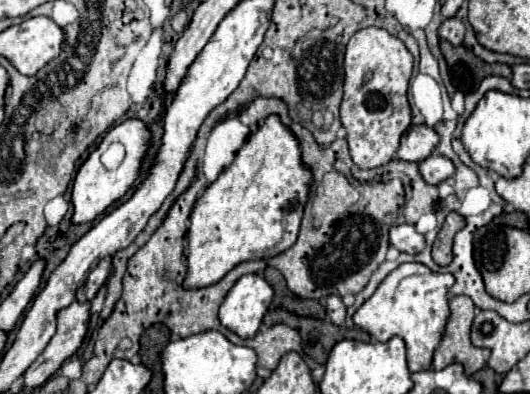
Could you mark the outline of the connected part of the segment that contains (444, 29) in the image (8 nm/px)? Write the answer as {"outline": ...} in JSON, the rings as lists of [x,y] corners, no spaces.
{"outline":[[[446,18],[438,28],[438,36],[448,40],[454,46],[462,44],[462,40],[464,40],[464,22],[460,18]]]}

